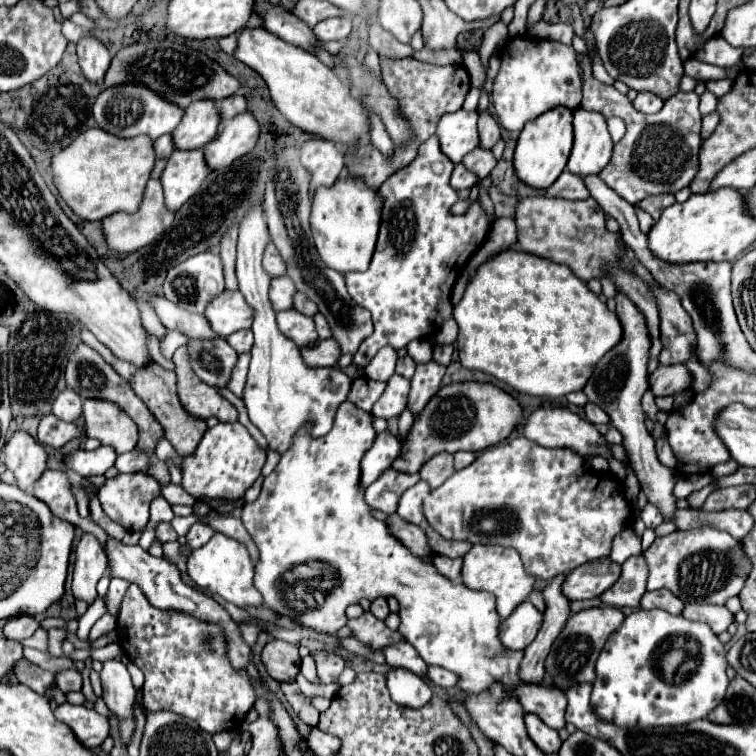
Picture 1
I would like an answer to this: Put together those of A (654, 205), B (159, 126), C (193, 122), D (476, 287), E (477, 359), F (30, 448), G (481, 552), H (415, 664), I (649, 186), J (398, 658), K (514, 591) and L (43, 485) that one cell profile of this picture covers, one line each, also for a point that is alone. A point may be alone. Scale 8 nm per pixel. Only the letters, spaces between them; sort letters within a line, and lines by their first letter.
A
B
C
D E
F
G K
H J
I
L

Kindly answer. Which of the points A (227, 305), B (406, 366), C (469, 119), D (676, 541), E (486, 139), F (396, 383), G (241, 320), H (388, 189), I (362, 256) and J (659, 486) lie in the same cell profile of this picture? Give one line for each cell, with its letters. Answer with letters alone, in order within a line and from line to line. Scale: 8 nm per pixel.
A G
B
C
D
E
F
H
I
J

